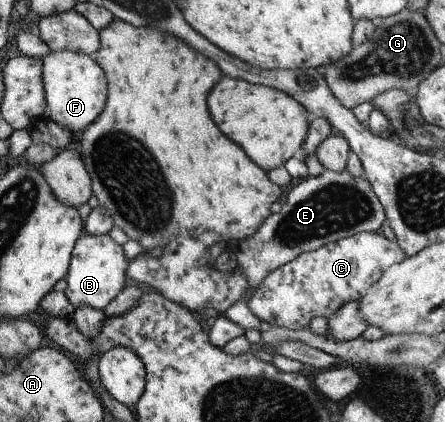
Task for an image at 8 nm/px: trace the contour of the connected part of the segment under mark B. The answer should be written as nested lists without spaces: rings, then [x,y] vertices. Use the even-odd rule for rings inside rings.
[[[84,233],[80,235],[72,251],[70,268],[65,276],[64,294],[74,307],[92,306],[96,310],[103,310],[124,290],[128,265],[129,260],[122,245],[115,242],[110,234],[90,236]]]

